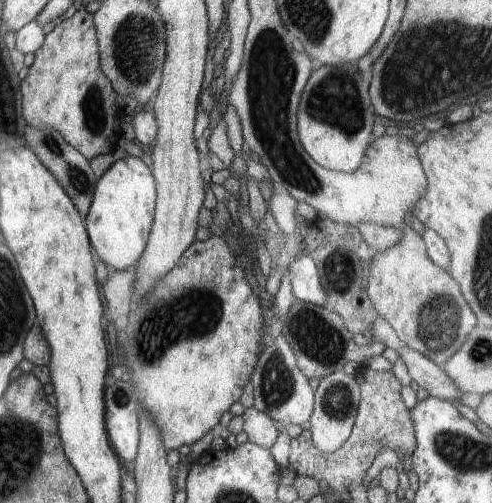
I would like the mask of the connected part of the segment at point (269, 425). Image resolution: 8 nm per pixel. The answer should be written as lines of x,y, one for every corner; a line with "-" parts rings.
253,408
243,410
242,431
246,433
247,440
263,449
269,449
274,444
278,432
274,421
265,414
254,411

